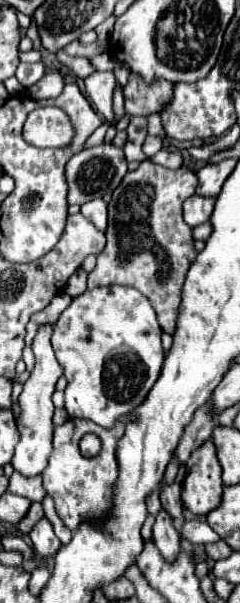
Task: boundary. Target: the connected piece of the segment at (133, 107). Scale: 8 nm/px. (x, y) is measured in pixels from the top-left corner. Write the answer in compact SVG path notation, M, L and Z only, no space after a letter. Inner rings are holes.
M132 73L128 85L124 87L124 101L126 113L130 115L150 115L160 113L162 105L172 99L172 83L170 81L154 81L146 85L146 81Z

